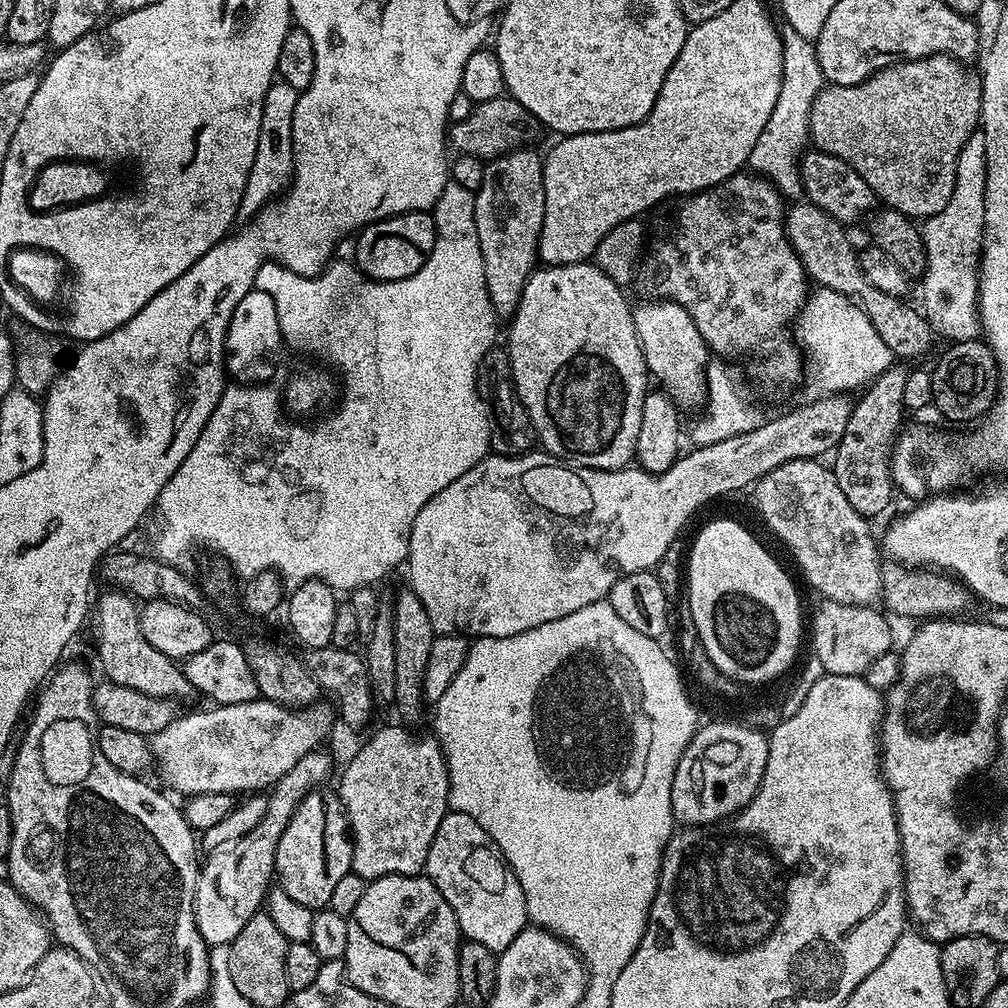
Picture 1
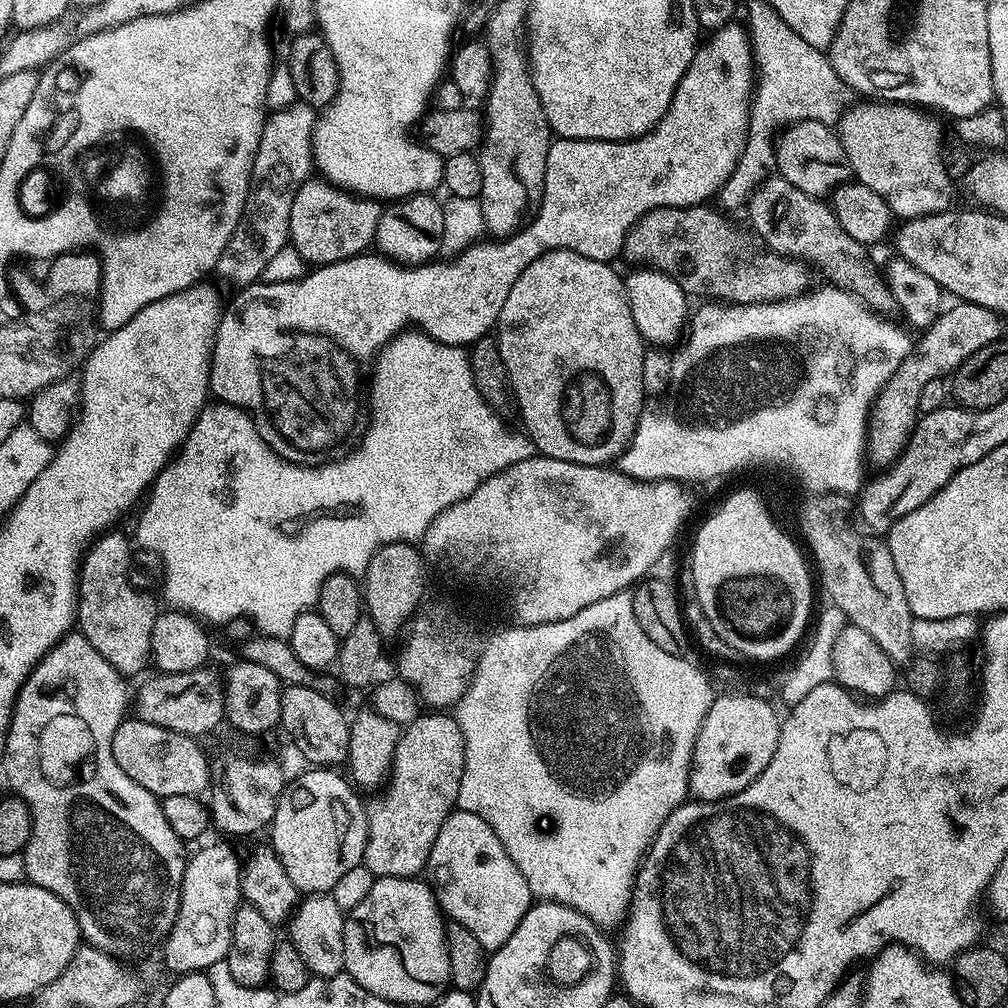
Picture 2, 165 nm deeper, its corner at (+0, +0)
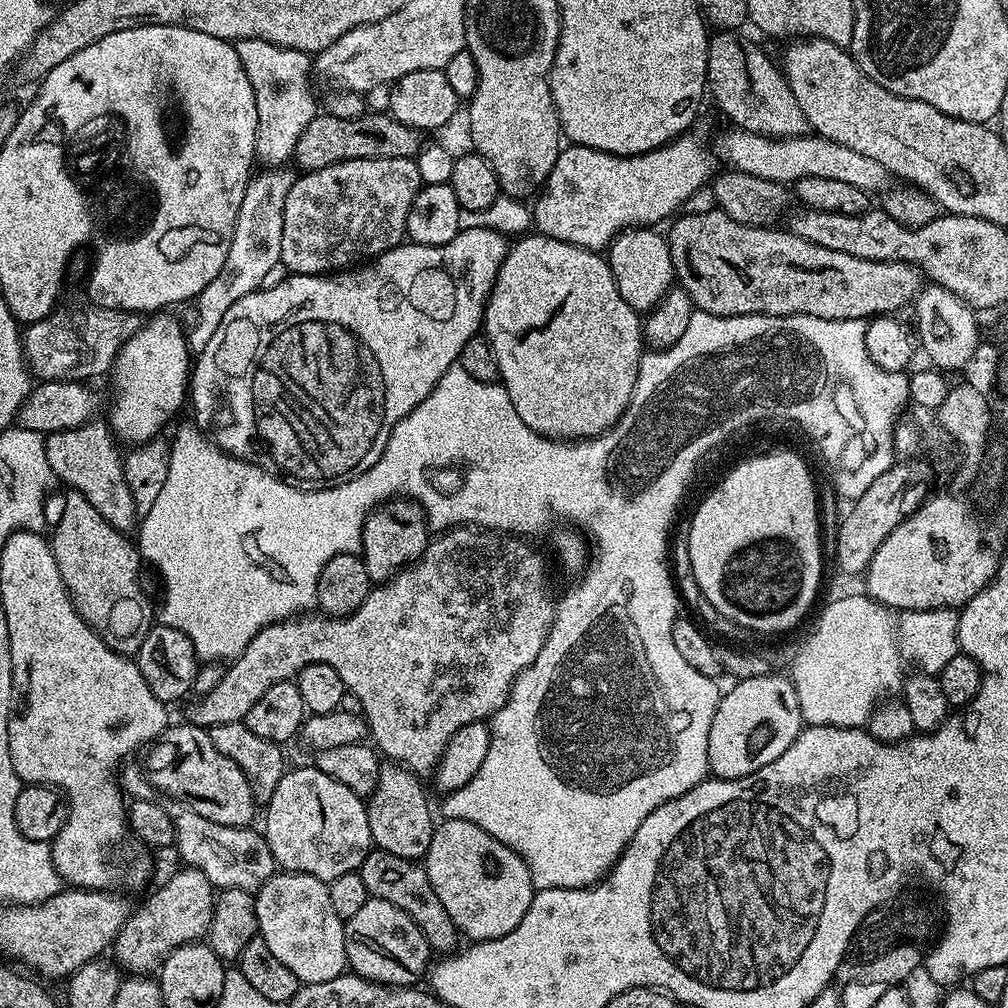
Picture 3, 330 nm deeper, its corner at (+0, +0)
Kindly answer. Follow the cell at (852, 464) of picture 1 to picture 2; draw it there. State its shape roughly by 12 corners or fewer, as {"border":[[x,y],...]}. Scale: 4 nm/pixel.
{"border":[[956,302],[915,341],[870,414],[871,459],[891,464],[922,386],[1003,337],[1000,313]]}

